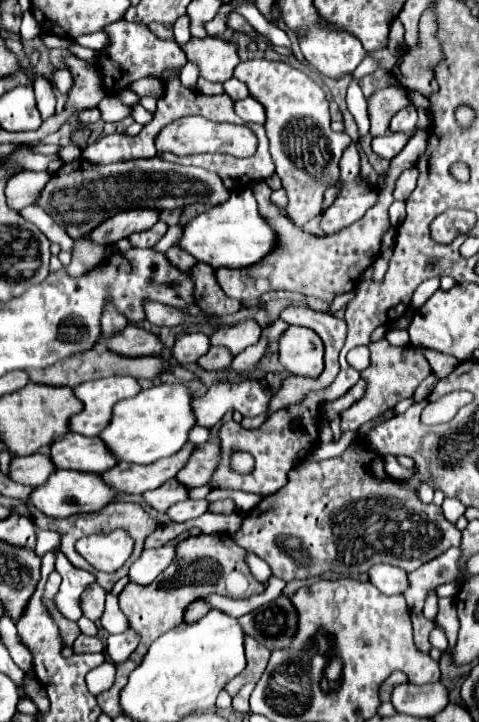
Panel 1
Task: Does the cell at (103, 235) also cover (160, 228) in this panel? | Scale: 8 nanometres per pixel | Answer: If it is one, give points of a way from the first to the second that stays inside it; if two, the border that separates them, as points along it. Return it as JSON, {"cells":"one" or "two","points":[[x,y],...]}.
{"cells":"two","points":[[128,239],[136,232],[149,230],[159,221]]}

